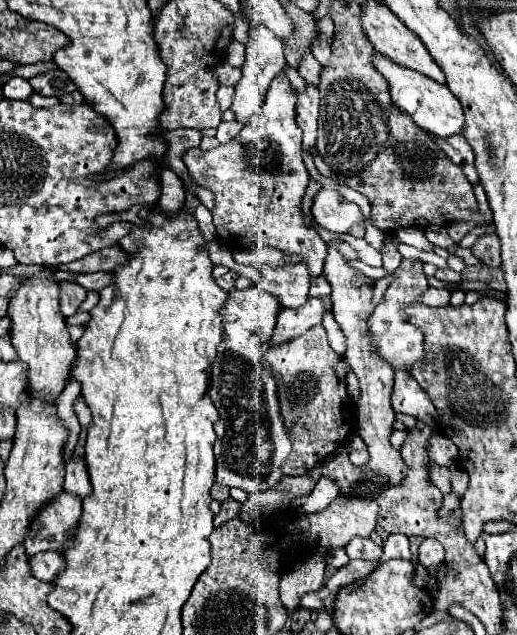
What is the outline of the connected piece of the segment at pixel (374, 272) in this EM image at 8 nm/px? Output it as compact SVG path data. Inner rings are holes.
M352 260L349 261L349 266L352 267L353 269L359 271L366 277L370 278L373 281L377 281L383 277L385 277L386 271L384 270L383 267L371 267L361 260Z

